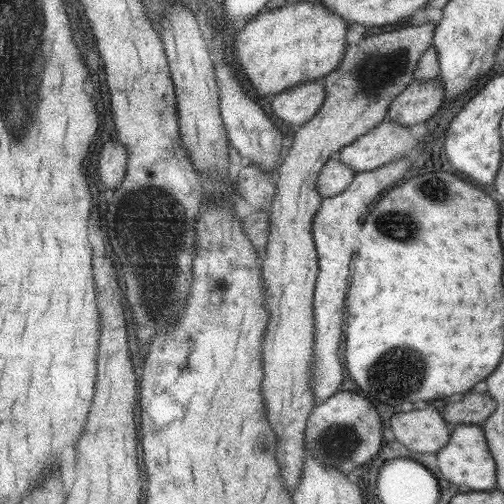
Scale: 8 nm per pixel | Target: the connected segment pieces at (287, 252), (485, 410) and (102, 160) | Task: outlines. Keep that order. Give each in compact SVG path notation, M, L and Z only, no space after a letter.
M425 22L421 25L391 30L391 32L377 33L362 38L355 45L346 45L346 50L339 62L338 68L328 72L324 77L325 98L319 111L303 125L294 128L293 143L287 156L276 166L275 196L269 208L269 234L265 244L264 260L260 264L261 279L263 279L263 295L265 302L263 307L269 311L269 322L265 324L261 338L261 367L263 367L263 380L261 382L261 397L263 397L263 411L267 416L267 423L275 433L277 452L275 459L279 465L279 477L287 489L287 493L293 496L293 489L301 477L303 469L303 432L309 412L317 400L311 392L311 361L313 361L313 293L317 278L318 264L317 253L311 235L311 218L317 208L321 206L321 195L315 189L317 176L325 161L341 148L347 147L359 136L371 131L377 124L385 120L389 104L408 84L413 81L412 72L418 63L421 53L432 45L432 34L435 25Z
M485 392L485 394L465 394L463 402L451 402L443 410L443 420L449 420L450 426L460 425L481 425L485 418L495 410L495 401Z
M109 140L103 144L103 150L99 152L97 160L97 172L99 181L107 190L116 190L126 174L127 150L117 140Z

